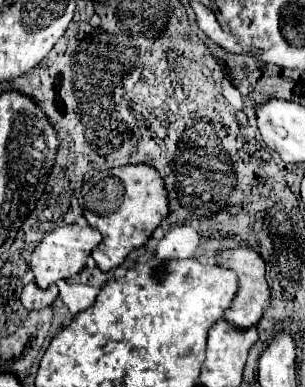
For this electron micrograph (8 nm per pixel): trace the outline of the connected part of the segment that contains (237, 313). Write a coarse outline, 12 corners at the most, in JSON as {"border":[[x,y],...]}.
{"border":[[251,248],[219,252],[239,292],[223,318],[255,326],[269,306],[265,262]]}

